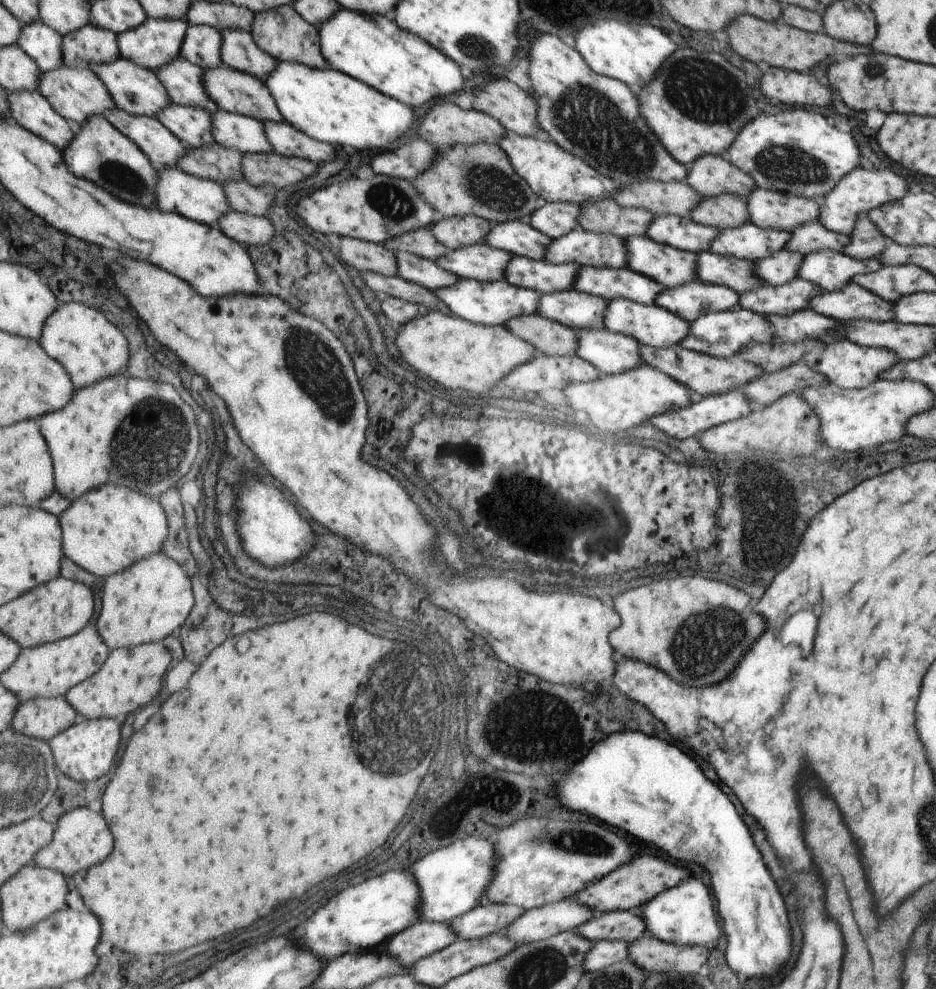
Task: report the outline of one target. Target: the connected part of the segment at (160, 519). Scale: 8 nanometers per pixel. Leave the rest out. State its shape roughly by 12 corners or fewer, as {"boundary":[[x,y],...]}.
{"boundary":[[118,484],[59,517],[67,557],[103,579],[165,552],[162,502]]}

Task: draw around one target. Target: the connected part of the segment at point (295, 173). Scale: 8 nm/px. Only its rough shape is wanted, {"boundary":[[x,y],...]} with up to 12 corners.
{"boundary":[[245,154],[254,186],[283,189],[313,176],[305,158]]}

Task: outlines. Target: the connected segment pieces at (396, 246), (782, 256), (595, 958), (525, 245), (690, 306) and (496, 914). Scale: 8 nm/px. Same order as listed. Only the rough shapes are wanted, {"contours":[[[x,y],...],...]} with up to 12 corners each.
{"contours":[[[421,228],[383,244],[388,250],[438,260],[449,249]],[[780,250],[756,260],[764,285],[782,286],[798,277],[805,256]],[[595,941],[584,970],[595,972],[628,959],[629,943]],[[529,222],[493,225],[484,243],[544,262],[552,239]],[[697,278],[655,304],[691,323],[734,309],[735,290]],[[481,902],[449,924],[458,939],[506,931],[524,912],[514,904]]]}

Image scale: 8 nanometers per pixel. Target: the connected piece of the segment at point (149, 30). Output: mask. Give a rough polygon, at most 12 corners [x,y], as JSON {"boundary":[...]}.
{"boundary":[[148,18],[122,57],[159,71],[182,57],[189,21]]}

